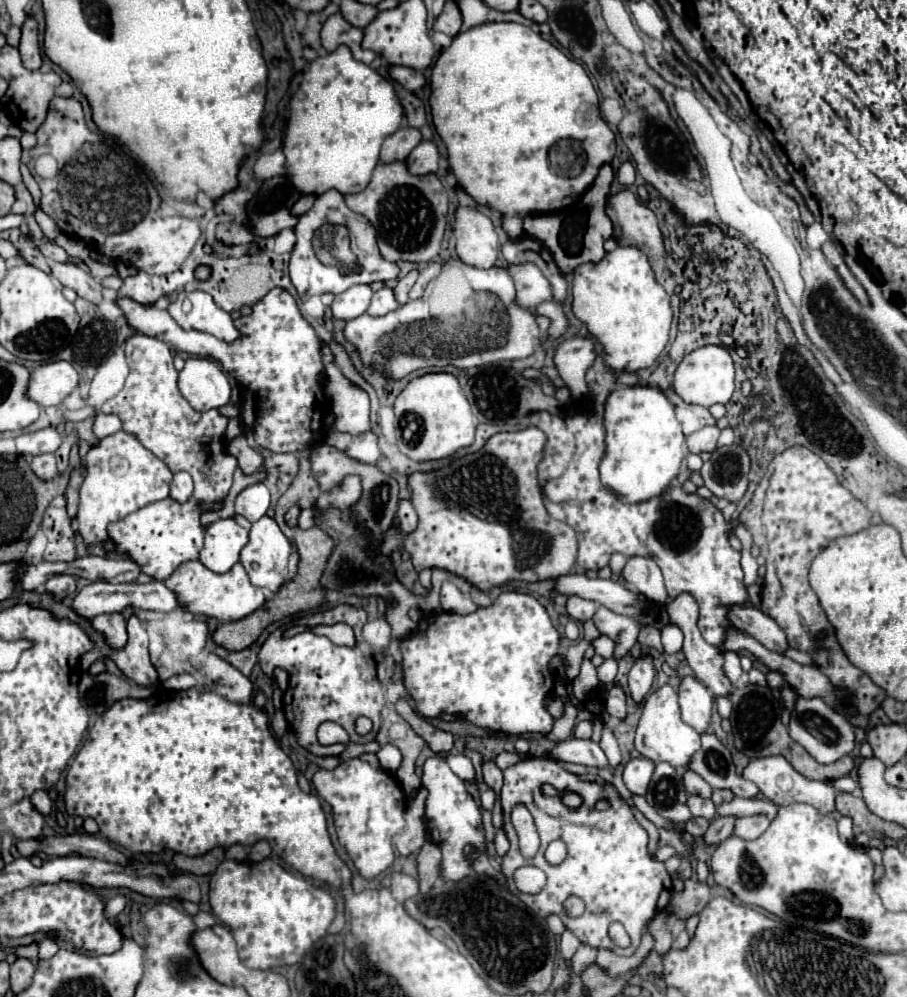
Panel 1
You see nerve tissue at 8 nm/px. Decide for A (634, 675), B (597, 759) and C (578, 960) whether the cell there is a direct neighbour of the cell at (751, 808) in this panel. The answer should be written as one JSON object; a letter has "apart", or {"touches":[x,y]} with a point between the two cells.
{"A":"apart","B":"apart","C":"apart"}

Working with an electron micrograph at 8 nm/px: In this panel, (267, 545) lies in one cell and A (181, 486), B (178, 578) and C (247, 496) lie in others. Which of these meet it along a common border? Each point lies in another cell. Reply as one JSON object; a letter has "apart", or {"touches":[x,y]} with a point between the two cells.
{"A":"apart","B":{"touches":[251,581]},"C":{"touches":[260,518]}}

